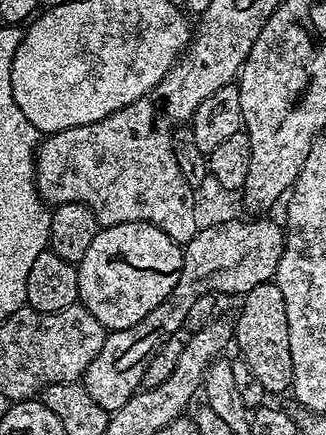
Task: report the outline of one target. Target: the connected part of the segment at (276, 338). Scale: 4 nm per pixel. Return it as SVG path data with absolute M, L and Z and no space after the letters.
M270 281L263 285L255 285L240 300L241 312L235 318L235 347L238 347L240 358L251 369L251 373L259 381L261 391L285 391L293 386L291 373L291 345L287 341L287 305L283 305L283 293L279 293L276 282Z

